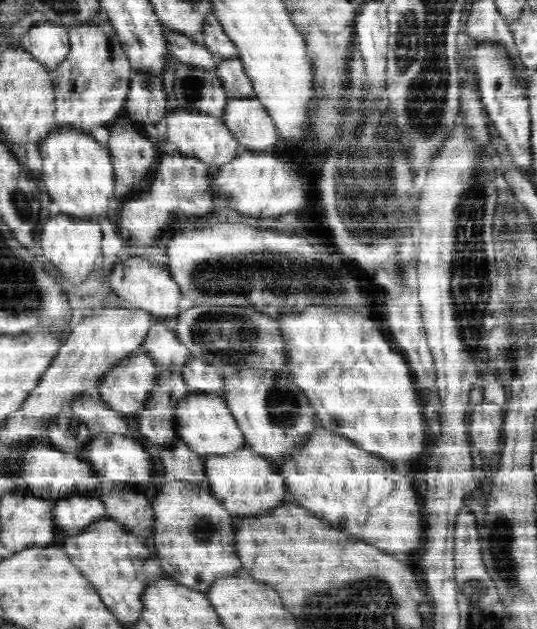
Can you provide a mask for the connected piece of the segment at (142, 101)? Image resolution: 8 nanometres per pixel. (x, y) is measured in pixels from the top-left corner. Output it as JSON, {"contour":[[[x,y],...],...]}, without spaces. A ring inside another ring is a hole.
{"contour":[[[134,73],[131,76],[125,108],[130,118],[144,124],[154,124],[168,114],[168,98],[162,77],[150,73]]]}

